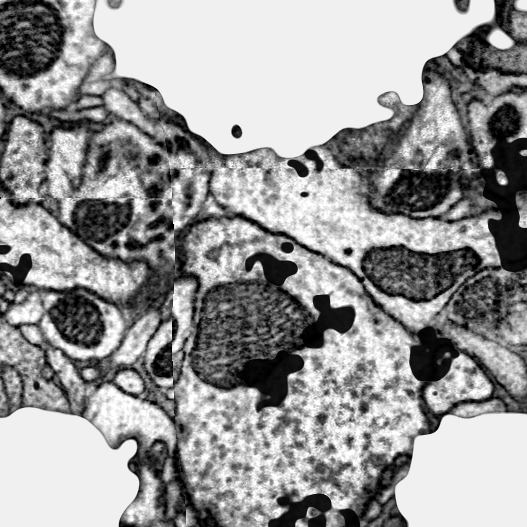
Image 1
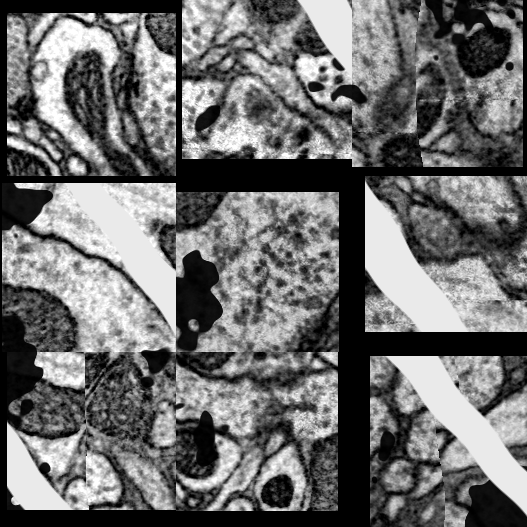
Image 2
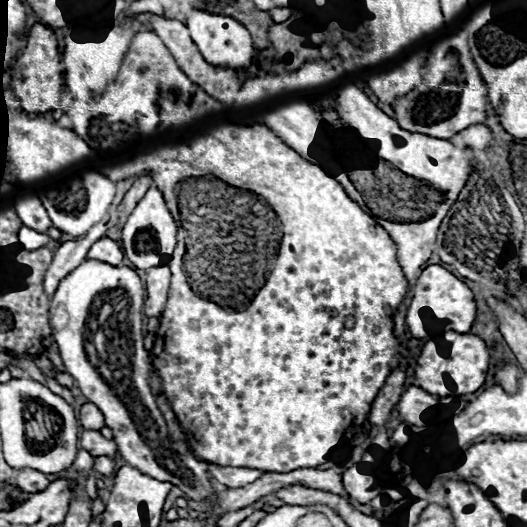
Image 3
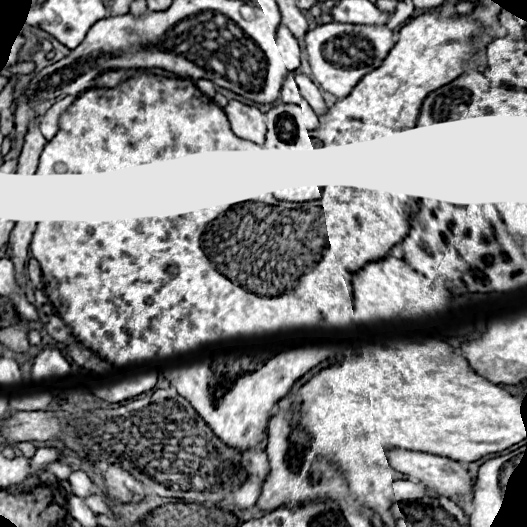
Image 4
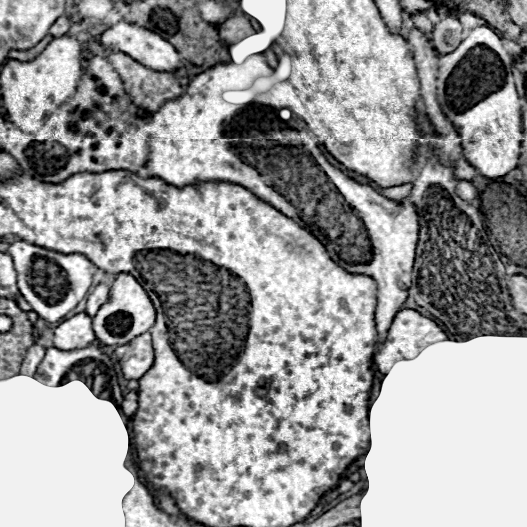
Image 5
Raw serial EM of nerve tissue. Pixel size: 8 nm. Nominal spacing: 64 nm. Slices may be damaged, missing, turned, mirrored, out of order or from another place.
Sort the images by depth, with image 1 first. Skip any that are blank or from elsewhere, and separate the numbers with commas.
1, 2, 3, 4, 5

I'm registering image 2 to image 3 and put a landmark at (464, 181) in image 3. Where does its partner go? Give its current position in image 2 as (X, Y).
(106, 356)

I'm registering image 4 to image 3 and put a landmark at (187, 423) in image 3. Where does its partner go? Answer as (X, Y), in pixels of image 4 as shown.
(119, 91)

